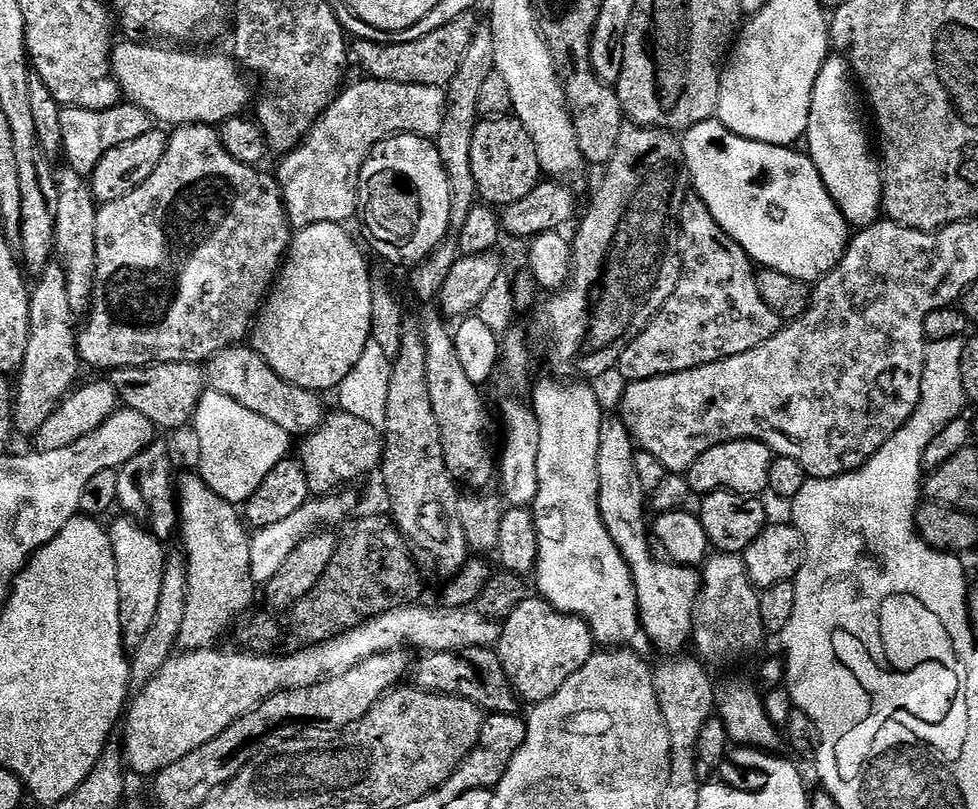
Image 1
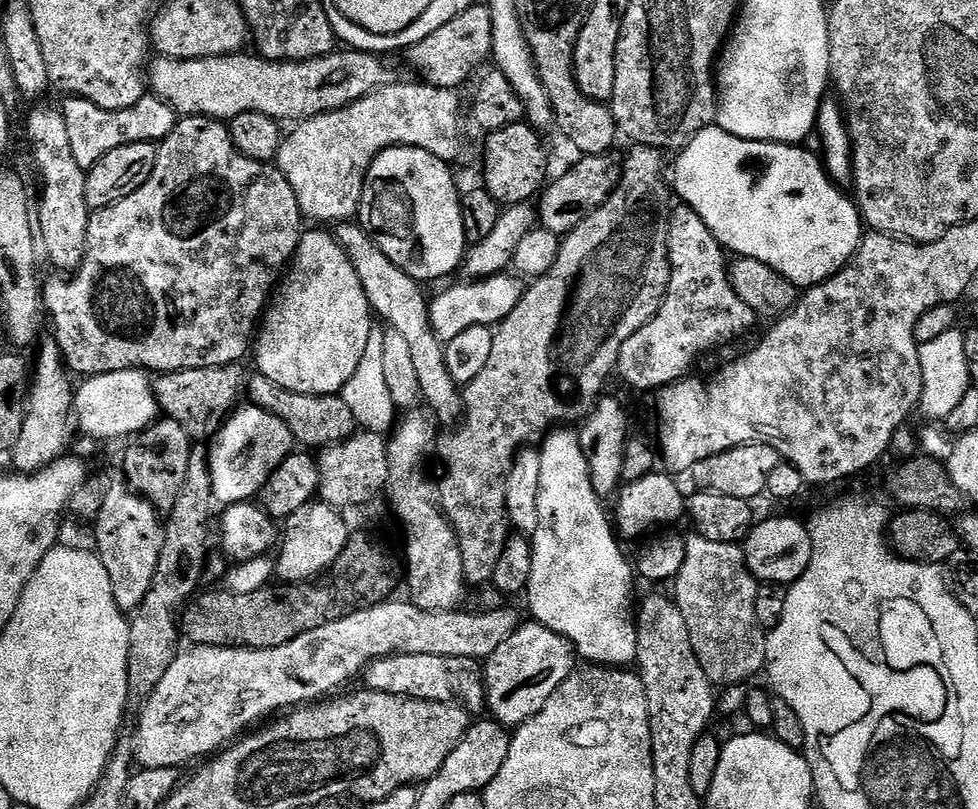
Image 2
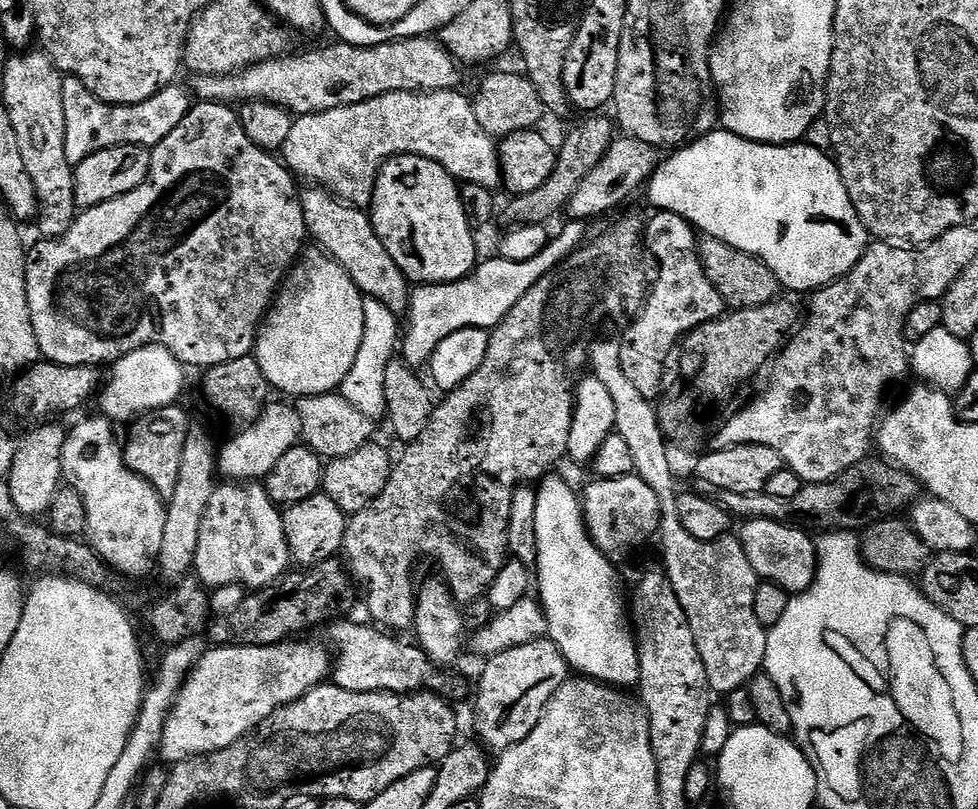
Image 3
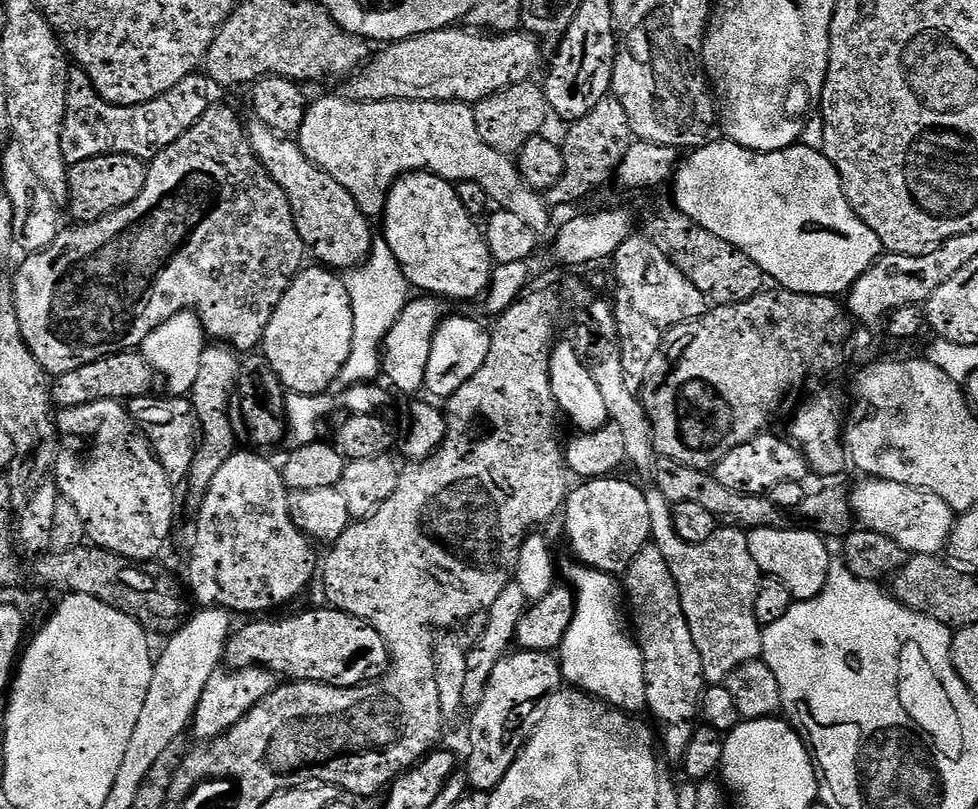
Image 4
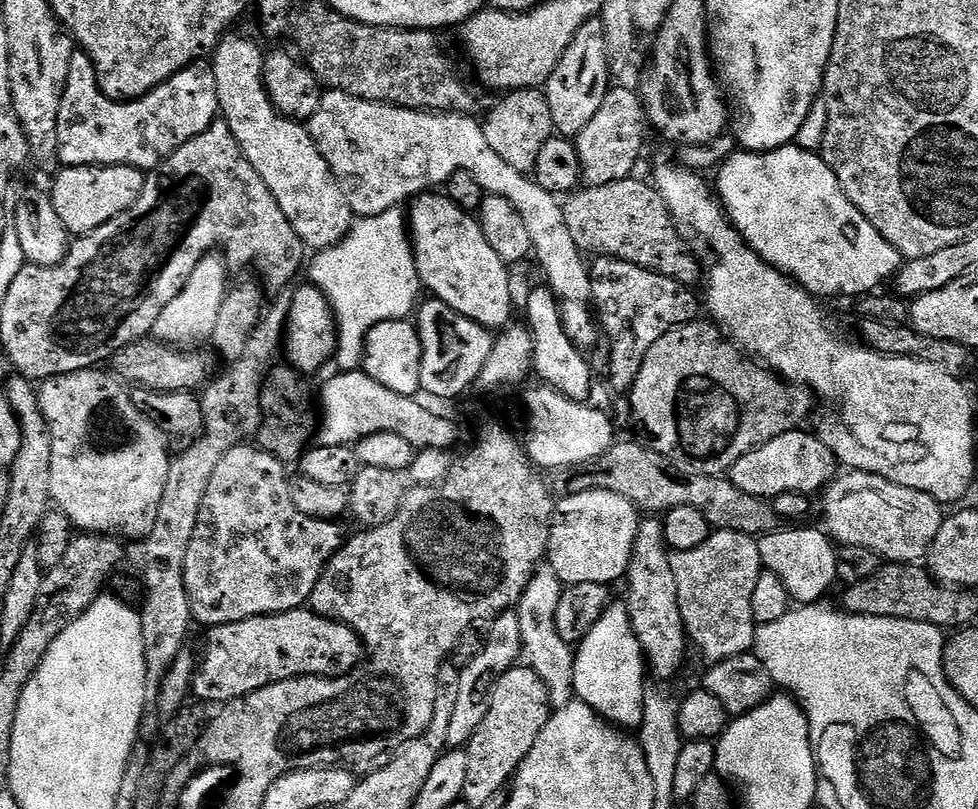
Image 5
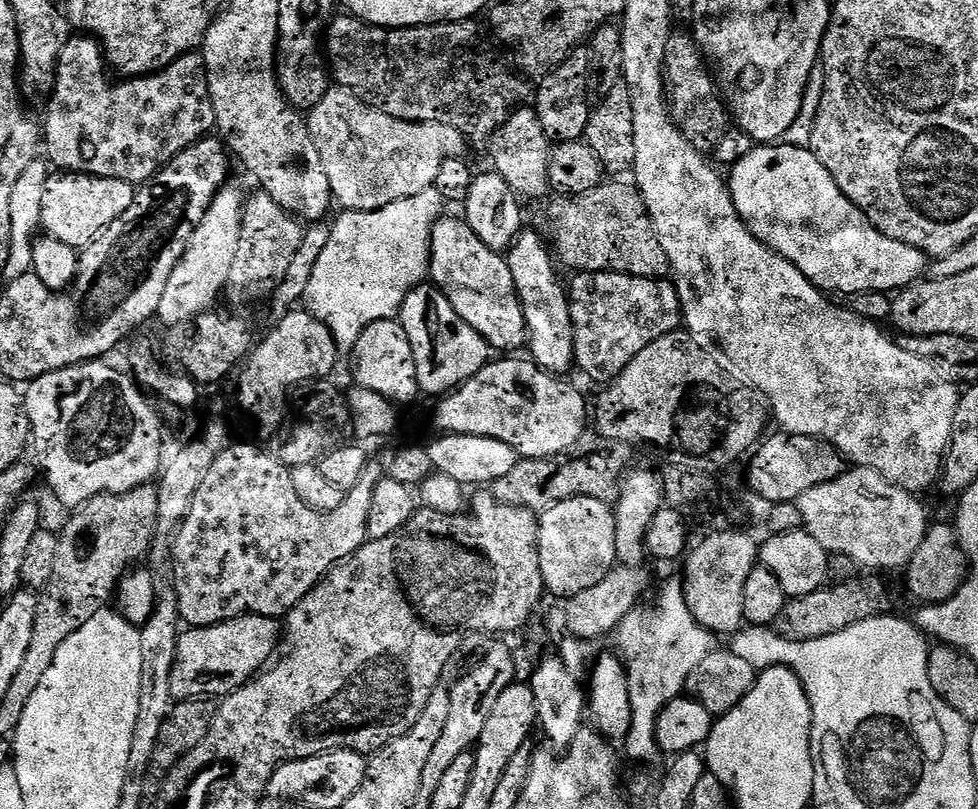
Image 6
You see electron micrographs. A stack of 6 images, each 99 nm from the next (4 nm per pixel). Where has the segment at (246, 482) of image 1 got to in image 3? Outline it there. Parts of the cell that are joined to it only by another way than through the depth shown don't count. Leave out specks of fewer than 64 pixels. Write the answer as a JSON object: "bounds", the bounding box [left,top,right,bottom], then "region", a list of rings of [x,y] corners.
{"bounds":[219,402,300,482],"region":[[[269,402],[251,424],[236,433],[237,436],[228,445],[220,448],[219,475],[232,482],[260,482],[270,474],[270,470],[274,470],[278,458],[282,458],[286,450],[297,447],[300,440],[300,419],[291,403]]]}

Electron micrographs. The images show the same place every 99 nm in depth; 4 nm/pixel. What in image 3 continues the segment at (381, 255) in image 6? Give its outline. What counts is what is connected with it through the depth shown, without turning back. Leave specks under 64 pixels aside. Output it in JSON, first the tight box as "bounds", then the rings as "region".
{"bounds":[338,299,402,422],"region":[[[365,299],[364,329],[362,330],[362,346],[358,346],[358,358],[354,358],[354,366],[350,366],[350,374],[341,382],[338,389],[357,410],[362,410],[374,422],[379,421],[388,411],[386,402],[386,366],[397,359],[398,345],[402,340],[402,324],[397,313],[391,312],[382,302]]]}

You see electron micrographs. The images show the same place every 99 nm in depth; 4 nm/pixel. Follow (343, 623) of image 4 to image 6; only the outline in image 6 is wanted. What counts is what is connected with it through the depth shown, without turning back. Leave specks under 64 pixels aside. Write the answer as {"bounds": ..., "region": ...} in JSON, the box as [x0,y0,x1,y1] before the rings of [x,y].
{"bounds":[170,614,282,701],"region":[[[249,614],[214,626],[181,631],[174,666],[170,670],[173,701],[223,698],[249,683],[277,655],[282,628],[276,624],[279,623],[271,616]]]}

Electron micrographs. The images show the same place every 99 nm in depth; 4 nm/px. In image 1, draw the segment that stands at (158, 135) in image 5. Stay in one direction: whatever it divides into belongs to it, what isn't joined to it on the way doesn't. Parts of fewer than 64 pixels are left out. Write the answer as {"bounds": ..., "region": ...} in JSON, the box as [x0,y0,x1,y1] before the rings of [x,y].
{"bounds":[60,102,154,178],"region":[[[127,102],[115,104],[110,110],[82,110],[81,108],[61,107],[62,142],[60,148],[66,159],[67,167],[72,168],[78,175],[88,178],[92,171],[102,162],[102,154],[114,150],[114,146],[123,146],[126,142],[134,142],[134,138],[142,138],[142,134],[153,131],[154,121],[146,110]]]}

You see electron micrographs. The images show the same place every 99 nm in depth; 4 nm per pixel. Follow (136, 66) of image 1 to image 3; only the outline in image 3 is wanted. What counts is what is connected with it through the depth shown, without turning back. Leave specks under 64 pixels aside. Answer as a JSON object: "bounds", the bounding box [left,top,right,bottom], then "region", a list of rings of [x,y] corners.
{"bounds":[190,36,461,118],"region":[[[419,36],[405,40],[391,40],[373,48],[363,48],[343,42],[332,42],[321,52],[300,52],[297,56],[285,54],[261,64],[252,64],[241,72],[231,72],[228,76],[197,76],[190,84],[195,99],[200,102],[215,102],[229,106],[239,106],[245,100],[261,100],[288,109],[293,117],[299,118],[318,114],[326,110],[338,110],[342,106],[354,106],[370,98],[395,92],[451,92],[459,89],[461,65],[440,43],[439,39]]]}

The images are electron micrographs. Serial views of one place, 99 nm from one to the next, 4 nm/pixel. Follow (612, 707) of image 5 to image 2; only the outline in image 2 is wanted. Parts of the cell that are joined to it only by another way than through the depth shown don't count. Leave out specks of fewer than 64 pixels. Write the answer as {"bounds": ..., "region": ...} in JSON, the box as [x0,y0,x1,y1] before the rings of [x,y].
{"bounds":[526,430,636,666],"region":[[[564,430],[549,432],[539,449],[542,474],[538,482],[538,526],[530,533],[532,569],[526,589],[531,619],[566,637],[577,657],[589,665],[632,666],[636,664],[636,622],[631,600],[634,568],[620,549],[621,541],[610,525],[609,513],[607,516],[600,505],[603,503],[592,485],[579,435],[560,431]]]}

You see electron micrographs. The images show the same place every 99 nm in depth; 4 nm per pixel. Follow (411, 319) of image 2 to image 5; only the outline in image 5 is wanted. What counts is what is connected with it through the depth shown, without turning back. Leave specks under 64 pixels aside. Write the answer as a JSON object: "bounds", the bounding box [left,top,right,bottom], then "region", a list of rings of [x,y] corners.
{"bounds":[211,34,354,250],"region":[[[228,34],[216,45],[216,51],[211,57],[214,82],[218,86],[218,102],[220,116],[230,126],[230,134],[238,142],[246,162],[258,170],[258,178],[266,182],[270,194],[282,206],[282,214],[286,214],[286,222],[294,226],[294,234],[304,243],[305,249],[323,250],[333,248],[339,240],[343,240],[352,229],[354,217],[326,158],[318,150],[312,133],[299,120],[287,120],[270,102],[268,91],[264,89],[264,58],[265,49],[260,49],[252,40],[244,36]]]}

